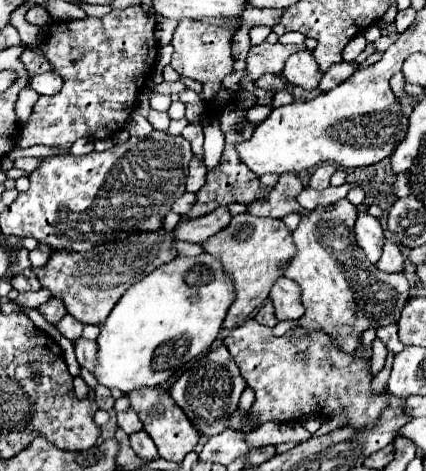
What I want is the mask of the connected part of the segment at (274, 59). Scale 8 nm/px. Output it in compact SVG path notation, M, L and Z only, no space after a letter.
M261 43L257 47L251 47L247 55L247 77L243 79L241 87L243 91L253 91L253 81L259 79L263 73L281 73L285 67L285 61L291 53L297 53L299 49L305 49L305 45L283 45L283 43Z

